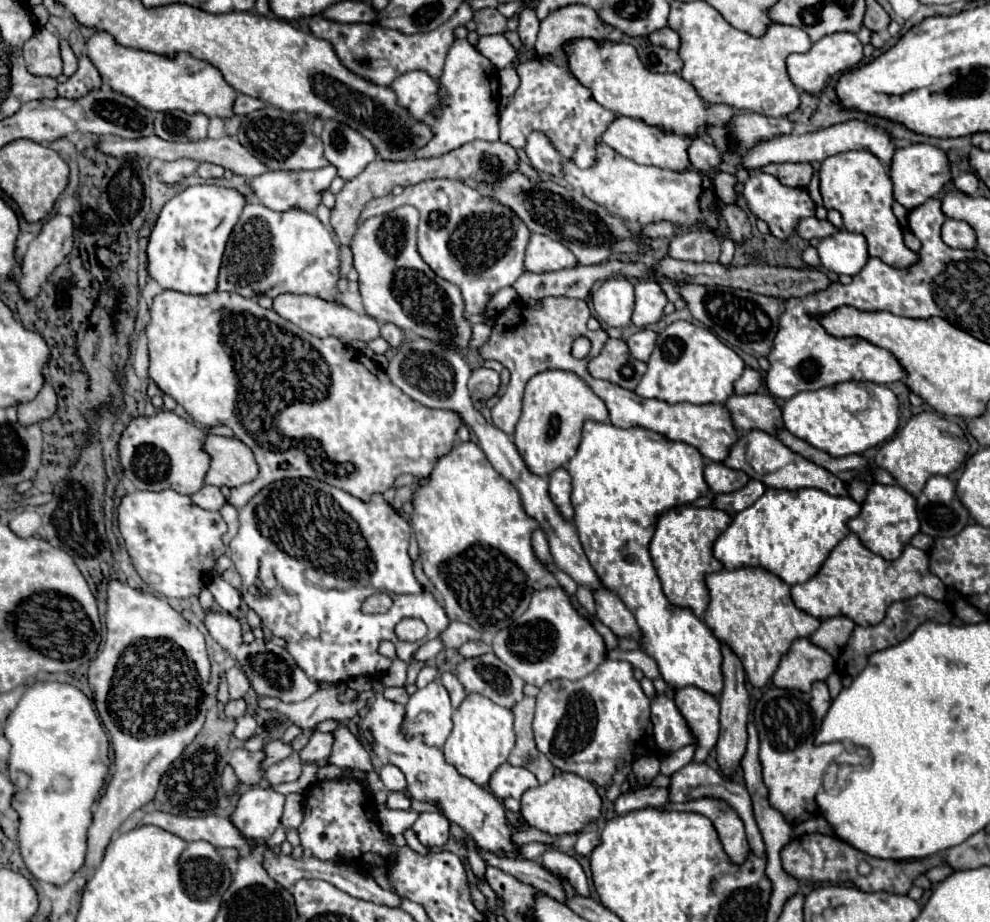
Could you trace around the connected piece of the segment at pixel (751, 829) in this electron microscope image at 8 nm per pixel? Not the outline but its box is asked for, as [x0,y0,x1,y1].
[670,762,766,856]

